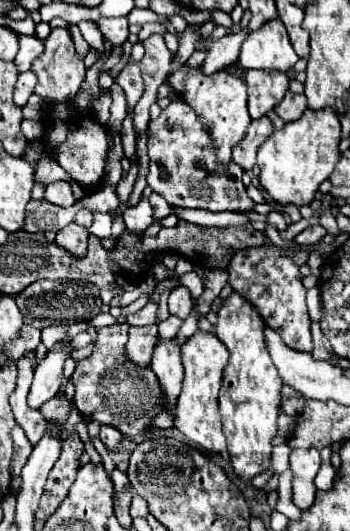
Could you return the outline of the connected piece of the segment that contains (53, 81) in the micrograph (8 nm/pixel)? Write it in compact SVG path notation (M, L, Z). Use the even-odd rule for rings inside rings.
M66 28L50 30L50 34L46 38L46 50L40 58L34 60L32 70L38 76L34 94L40 96L42 100L48 100L48 102L72 102L78 96L80 86L82 86L84 76L86 76L84 60L76 54L74 40Z

